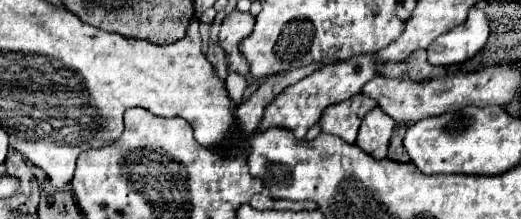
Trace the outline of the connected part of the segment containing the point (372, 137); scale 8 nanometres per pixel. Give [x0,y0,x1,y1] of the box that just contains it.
[356,106,394,158]

